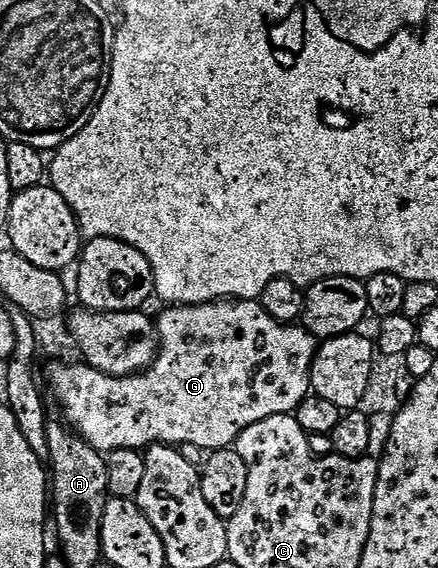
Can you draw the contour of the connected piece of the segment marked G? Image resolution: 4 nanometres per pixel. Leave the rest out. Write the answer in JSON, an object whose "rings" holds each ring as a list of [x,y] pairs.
{"rings":[[[225,299],[223,301],[207,301],[204,305],[174,305],[165,308],[165,313],[156,321],[156,331],[160,335],[160,351],[156,354],[155,361],[147,369],[133,373],[130,377],[112,377],[109,373],[103,373],[87,363],[65,364],[56,363],[48,373],[48,385],[56,396],[58,404],[64,408],[63,420],[71,425],[83,441],[90,443],[102,454],[110,454],[115,449],[139,449],[147,450],[150,445],[171,445],[173,447],[185,447],[193,445],[203,451],[215,451],[235,446],[238,435],[246,431],[254,423],[266,419],[270,415],[279,413],[295,414],[296,409],[304,398],[309,396],[312,387],[312,360],[316,358],[318,348],[317,338],[313,337],[307,329],[296,323],[285,323],[271,317],[259,300],[238,301]]]}

